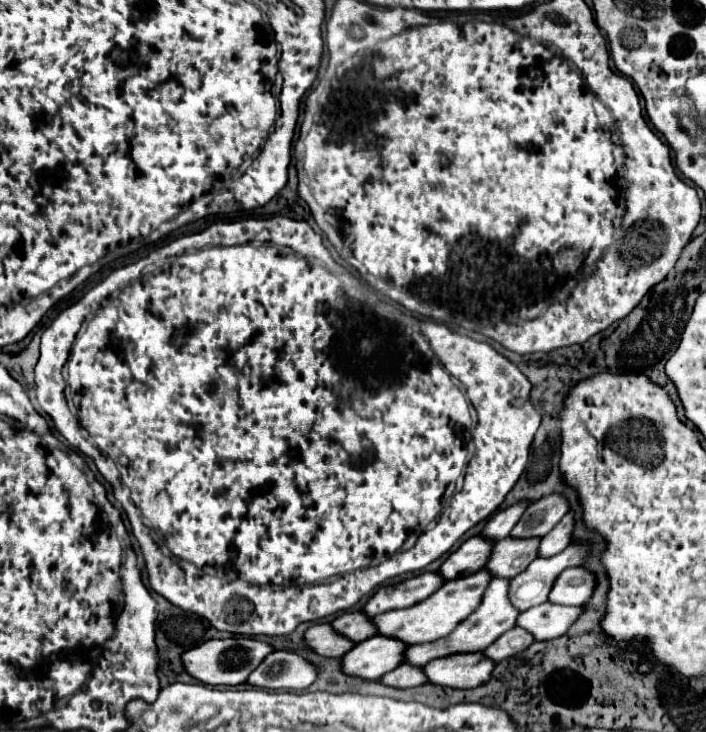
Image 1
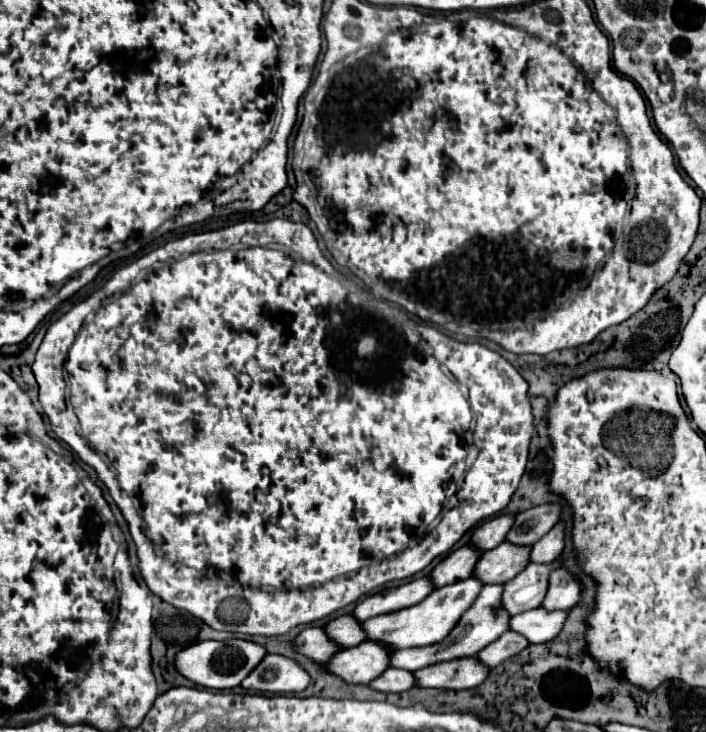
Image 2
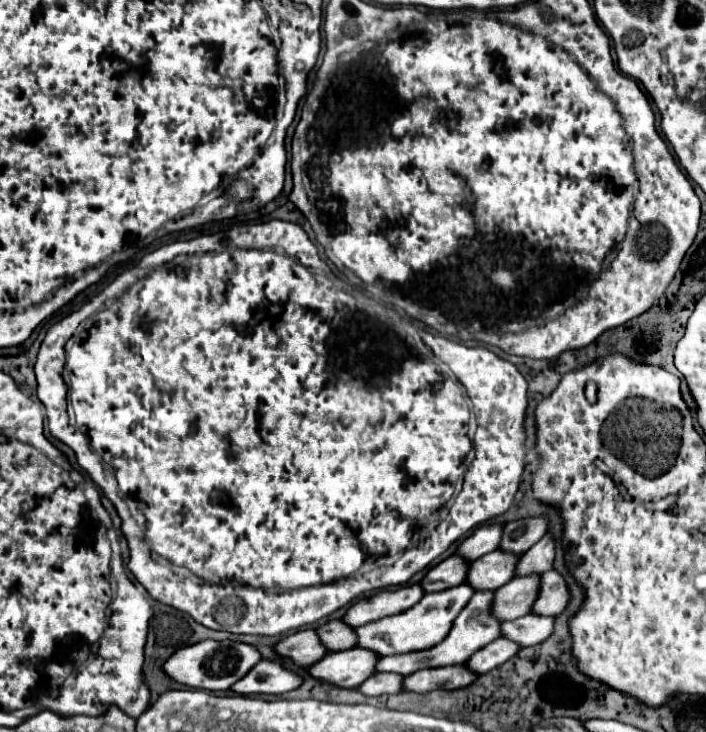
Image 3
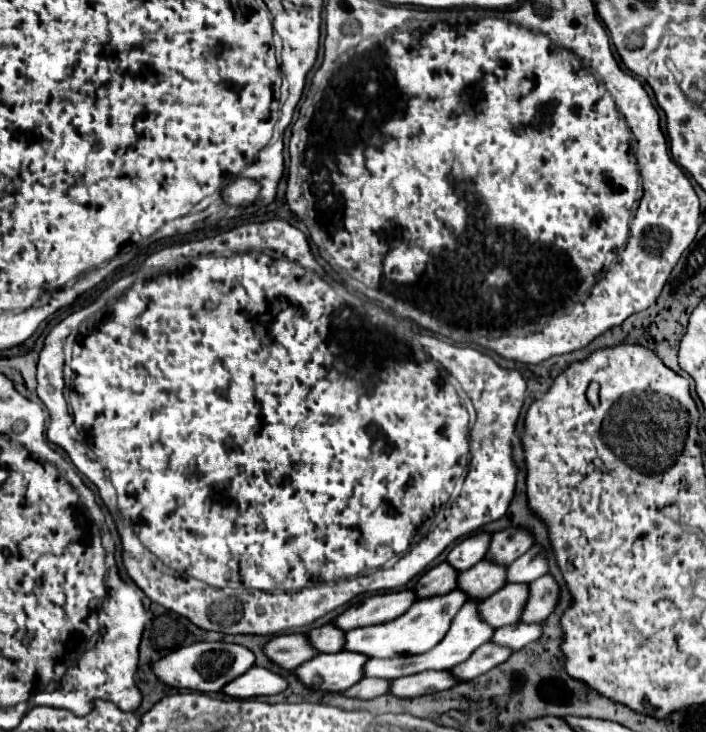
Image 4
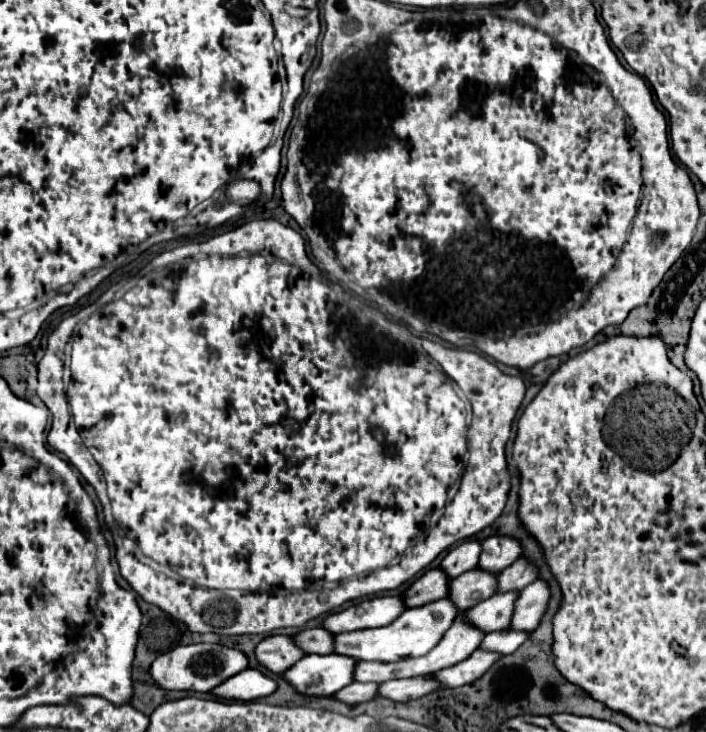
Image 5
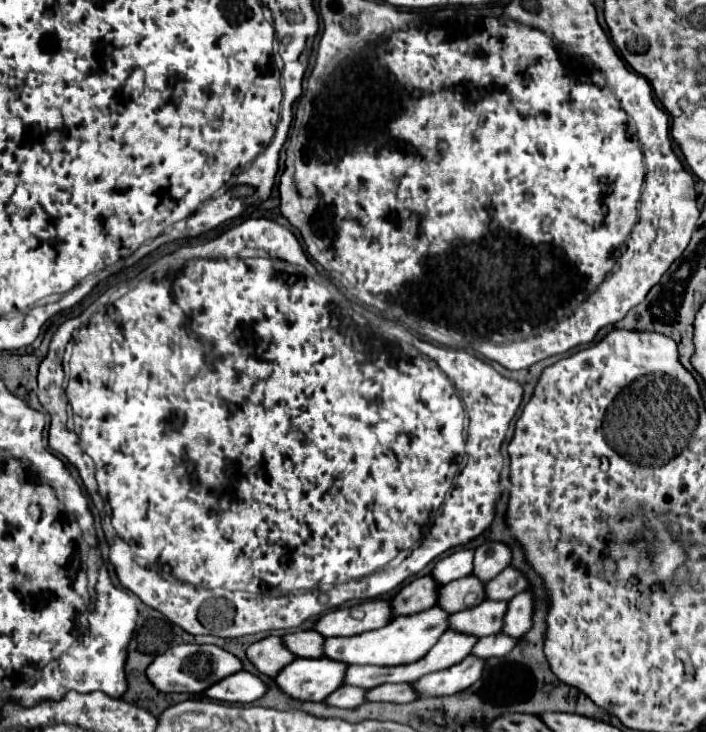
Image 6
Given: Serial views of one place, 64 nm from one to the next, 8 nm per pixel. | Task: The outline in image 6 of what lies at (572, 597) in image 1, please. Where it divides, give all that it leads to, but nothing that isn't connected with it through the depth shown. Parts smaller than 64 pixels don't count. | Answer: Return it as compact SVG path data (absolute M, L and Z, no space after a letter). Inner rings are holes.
M532 588L520 592L520 596L514 596L508 602L508 612L504 616L504 628L502 628L504 634L514 636L514 638L524 636L524 632L532 628L534 608L536 608L536 596Z

